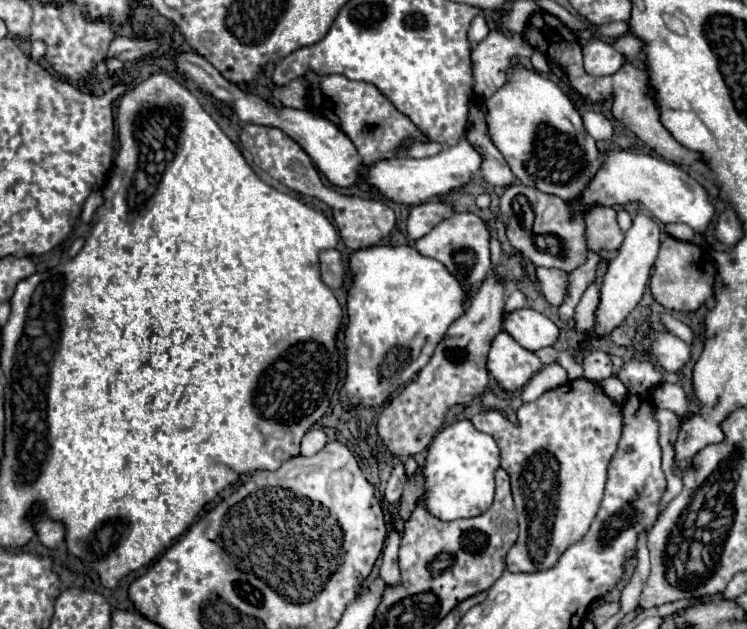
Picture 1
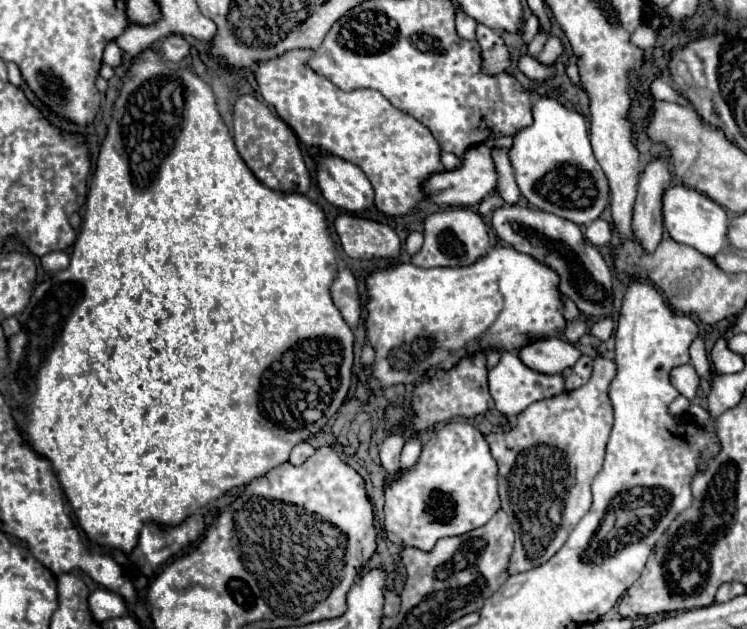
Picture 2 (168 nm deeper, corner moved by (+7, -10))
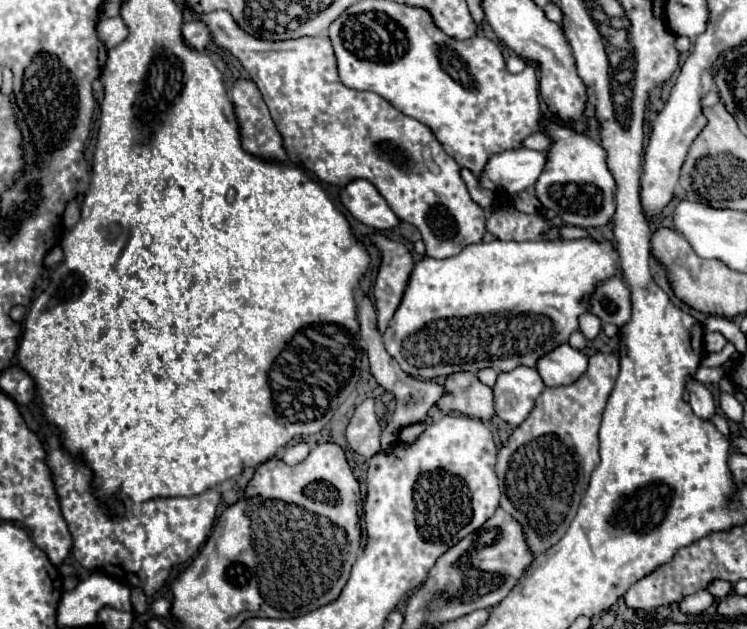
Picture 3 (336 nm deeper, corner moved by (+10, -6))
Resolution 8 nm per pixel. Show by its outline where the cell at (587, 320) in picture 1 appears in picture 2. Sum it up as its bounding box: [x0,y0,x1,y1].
[591,322,613,340]

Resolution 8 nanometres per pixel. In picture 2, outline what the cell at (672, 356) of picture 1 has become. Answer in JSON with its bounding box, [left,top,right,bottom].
[671,364,699,400]

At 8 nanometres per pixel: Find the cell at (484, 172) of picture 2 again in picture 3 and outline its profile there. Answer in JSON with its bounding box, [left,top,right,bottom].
[478,148,544,194]

